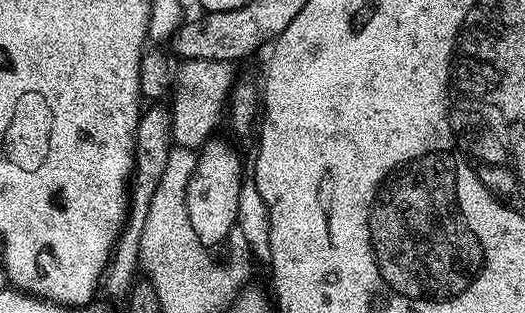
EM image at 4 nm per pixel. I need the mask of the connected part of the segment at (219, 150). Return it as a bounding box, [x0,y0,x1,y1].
[186,139,246,247]

